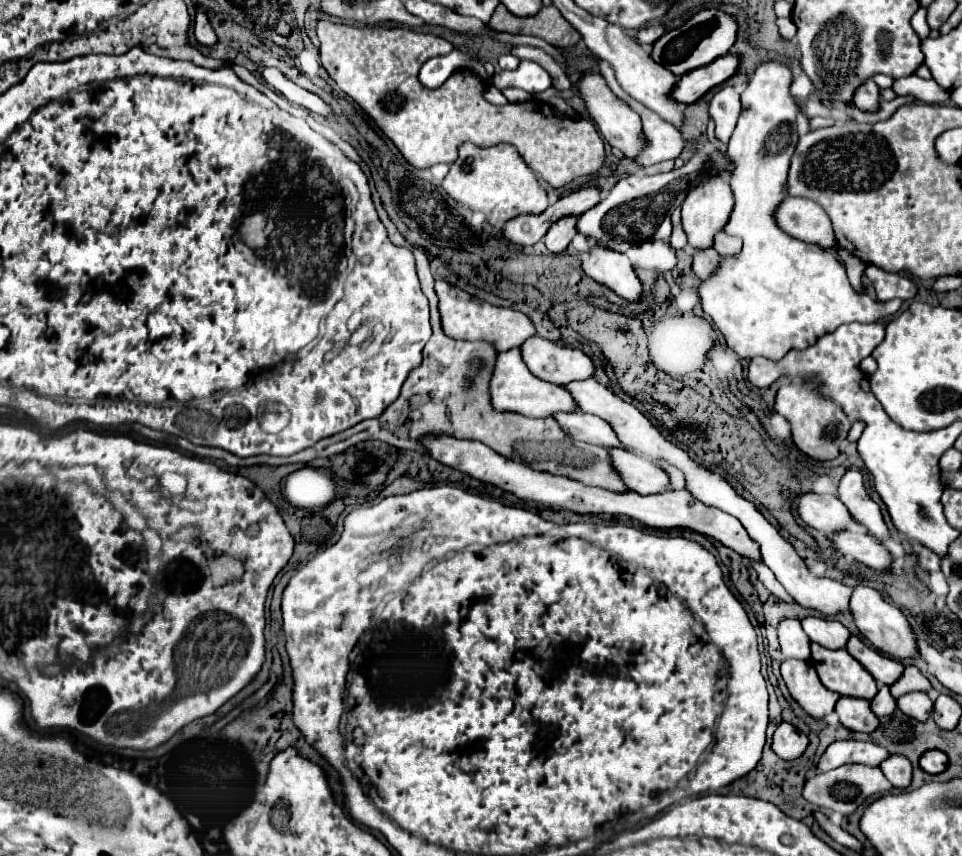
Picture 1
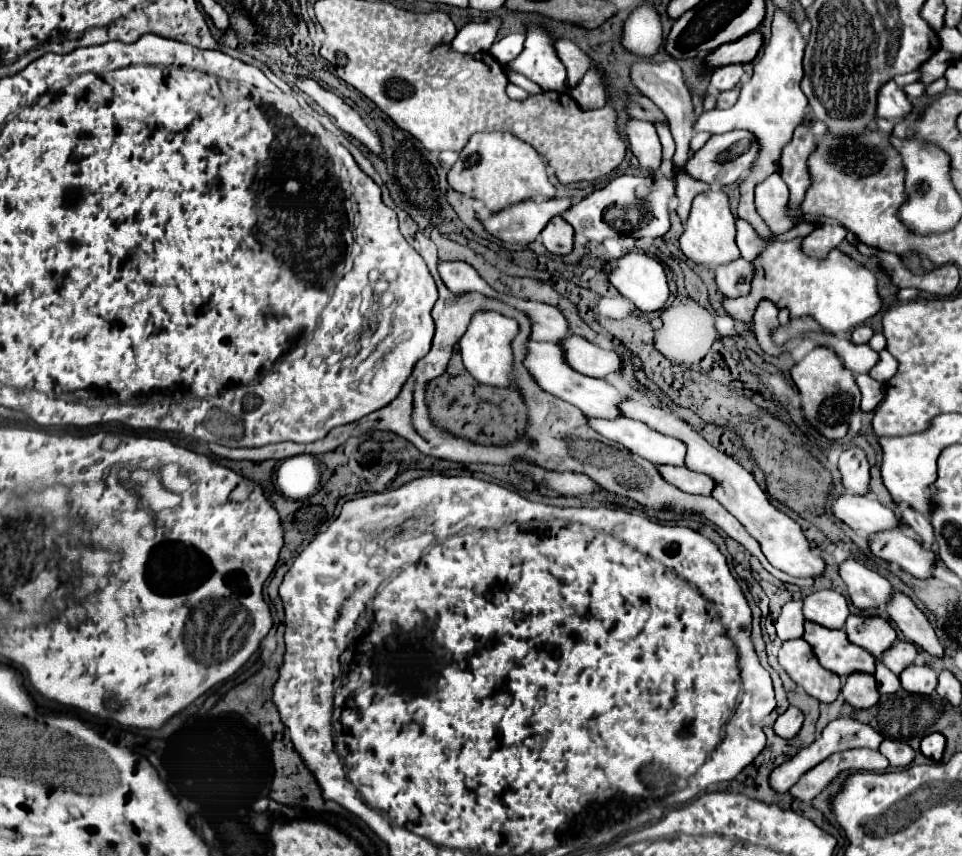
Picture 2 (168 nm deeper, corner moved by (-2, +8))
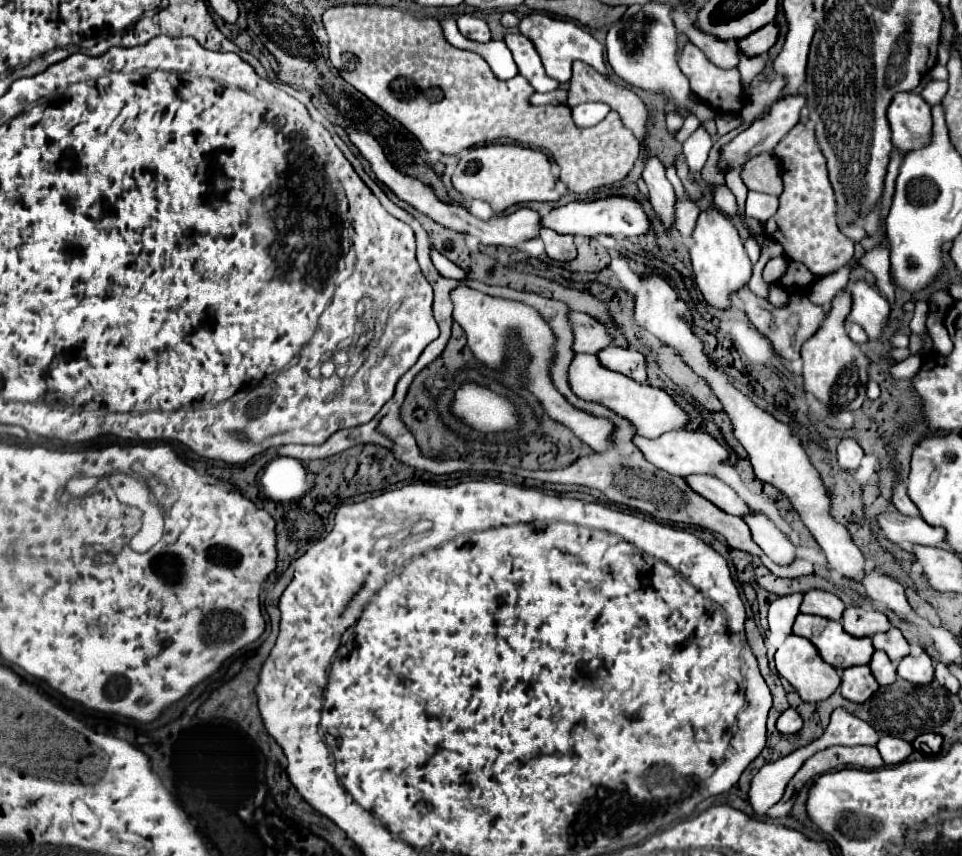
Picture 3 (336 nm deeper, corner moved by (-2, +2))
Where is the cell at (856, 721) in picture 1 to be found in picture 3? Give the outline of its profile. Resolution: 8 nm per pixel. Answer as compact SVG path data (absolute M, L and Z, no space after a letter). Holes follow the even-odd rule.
M869 665L847 667L841 675L841 695L855 703L867 701L877 691L877 687L879 683L875 681Z

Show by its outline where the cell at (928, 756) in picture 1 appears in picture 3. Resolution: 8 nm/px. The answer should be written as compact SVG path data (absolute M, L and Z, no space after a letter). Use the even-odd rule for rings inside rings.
M923 733L913 741L913 747L925 755L937 755L943 739L937 733Z

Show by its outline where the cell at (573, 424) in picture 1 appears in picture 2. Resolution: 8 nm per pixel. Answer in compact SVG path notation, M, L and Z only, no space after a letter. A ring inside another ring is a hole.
M587 417L587 423L595 433L623 445L631 453L655 465L659 463L683 465L685 445L679 439L671 439L667 435L661 435L649 429L641 421L631 421L627 417L619 417L619 419L589 419Z

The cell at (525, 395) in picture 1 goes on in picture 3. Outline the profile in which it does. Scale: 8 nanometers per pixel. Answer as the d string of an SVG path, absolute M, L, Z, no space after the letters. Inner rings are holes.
M583 353L575 355L575 359L569 367L569 383L581 399L599 401L601 405L605 405L605 407L613 409L615 413L633 421L641 437L653 439L653 437L659 437L673 429L685 429L691 423L689 413L681 405L677 405L675 399L667 391L651 387L647 383L637 383L637 381L625 377L623 373L603 369L603 365L599 365L599 359L595 355L583 355Z

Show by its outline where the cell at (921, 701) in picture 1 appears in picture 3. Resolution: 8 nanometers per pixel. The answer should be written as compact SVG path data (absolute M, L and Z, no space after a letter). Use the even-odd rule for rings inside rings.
M921 653L921 655L907 655L907 657L903 657L901 661L899 661L899 669L897 669L897 673L903 677L903 679L907 679L907 681L911 681L911 683L915 683L915 685L923 685L923 683L929 683L931 679L933 679L933 671L935 671L935 667L933 667L933 659L929 657L929 653Z

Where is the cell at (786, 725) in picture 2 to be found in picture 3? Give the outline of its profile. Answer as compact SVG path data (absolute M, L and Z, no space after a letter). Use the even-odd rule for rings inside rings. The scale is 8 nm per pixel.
M789 707L787 711L783 711L783 713L779 715L779 719L777 719L777 729L779 729L779 733L793 735L793 733L797 733L801 727L803 727L801 715L799 715L795 709L791 709L791 707Z

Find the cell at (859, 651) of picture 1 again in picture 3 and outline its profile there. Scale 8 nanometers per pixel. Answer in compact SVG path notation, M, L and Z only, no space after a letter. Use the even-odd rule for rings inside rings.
M847 607L843 611L843 627L855 637L871 637L879 631L887 631L889 619L879 611L869 611L863 607Z

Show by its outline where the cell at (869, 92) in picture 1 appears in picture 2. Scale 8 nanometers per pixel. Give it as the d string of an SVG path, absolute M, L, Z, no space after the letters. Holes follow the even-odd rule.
M889 81L881 85L877 95L877 115L885 119L903 119L911 111L911 103L907 101L905 93L899 85Z

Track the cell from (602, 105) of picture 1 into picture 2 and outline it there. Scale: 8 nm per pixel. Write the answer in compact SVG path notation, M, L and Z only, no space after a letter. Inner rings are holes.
M631 117L627 121L627 141L641 167L655 171L661 165L661 143L651 123Z

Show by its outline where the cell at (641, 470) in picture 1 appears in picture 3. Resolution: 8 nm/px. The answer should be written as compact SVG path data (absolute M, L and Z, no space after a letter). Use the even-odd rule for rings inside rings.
M691 475L685 479L691 489L695 489L697 493L701 493L705 499L709 499L711 503L715 503L719 509L723 509L729 515L737 515L737 517L745 517L751 513L749 505L731 489L727 487L723 481L719 481L717 477L709 477L709 475Z

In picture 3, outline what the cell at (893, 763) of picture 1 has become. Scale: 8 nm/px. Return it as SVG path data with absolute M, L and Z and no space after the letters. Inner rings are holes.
M885 735L879 739L877 743L877 749L883 757L883 761L887 765L897 765L897 763L903 763L907 761L907 757L913 753L913 747L911 743L899 739L899 737L893 737L893 735Z

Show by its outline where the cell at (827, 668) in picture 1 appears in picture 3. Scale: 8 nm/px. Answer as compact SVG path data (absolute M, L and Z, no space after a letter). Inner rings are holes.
M799 613L799 617L795 617L793 633L809 639L819 649L823 661L835 669L867 665L875 651L871 639L851 637L845 633L839 621L827 621L827 617L811 617Z

